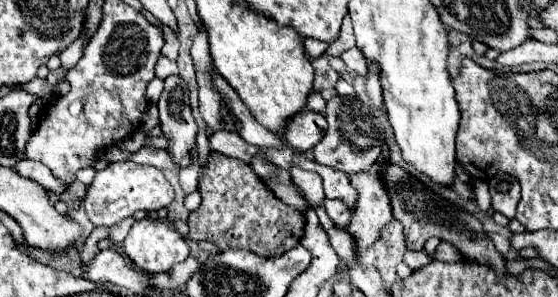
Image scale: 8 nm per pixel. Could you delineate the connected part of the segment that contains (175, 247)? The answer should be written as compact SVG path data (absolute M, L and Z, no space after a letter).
M135 221L123 241L123 251L149 273L165 273L189 257L189 245L169 221Z

